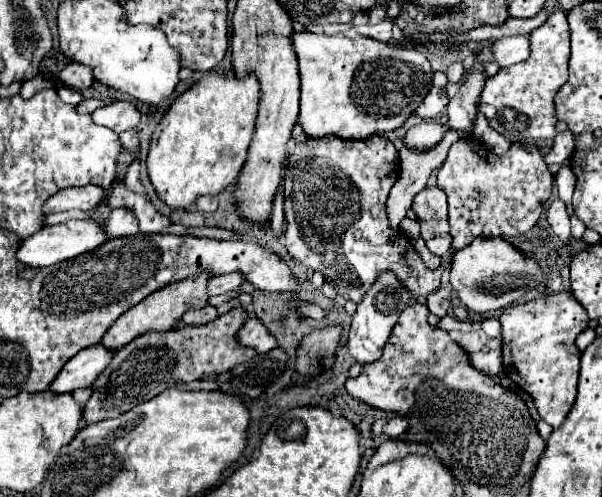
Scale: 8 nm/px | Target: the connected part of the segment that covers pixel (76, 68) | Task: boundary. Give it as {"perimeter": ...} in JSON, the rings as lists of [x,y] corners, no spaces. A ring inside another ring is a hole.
{"perimeter":[[[70,62],[60,74],[56,74],[56,78],[60,78],[60,82],[64,82],[66,86],[74,86],[76,90],[84,90],[94,82],[92,70],[78,62]]]}

